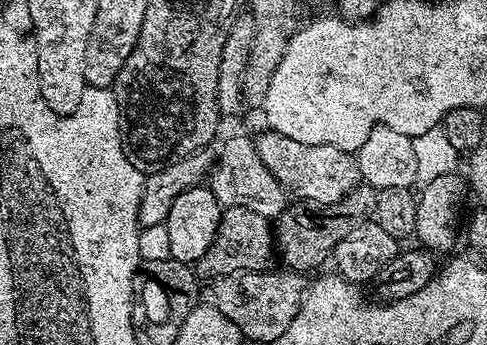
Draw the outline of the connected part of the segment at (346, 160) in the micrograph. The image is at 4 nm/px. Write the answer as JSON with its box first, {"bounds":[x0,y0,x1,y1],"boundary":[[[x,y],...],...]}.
{"bounds":[255,130,362,206],"boundary":[[[265,130],[261,137],[256,137],[255,143],[259,158],[263,158],[263,166],[267,166],[267,170],[271,170],[273,177],[285,187],[286,193],[298,201],[310,200],[313,206],[334,204],[362,183],[356,155],[339,150],[339,146],[295,142],[293,138],[272,130]]]}

